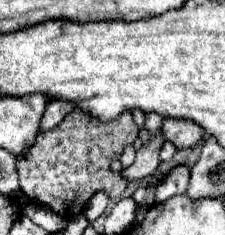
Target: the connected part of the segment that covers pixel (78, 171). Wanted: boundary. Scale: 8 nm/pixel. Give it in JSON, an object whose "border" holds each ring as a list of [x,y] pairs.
{"border":[[[79,112],[67,114],[59,126],[39,134],[29,152],[17,160],[21,190],[29,200],[39,202],[65,218],[85,210],[89,198],[97,192],[105,192],[113,198],[115,190],[115,198],[121,198],[127,182],[119,172],[111,172],[109,164],[121,156],[127,144],[133,144],[137,130],[131,112],[123,112],[123,116],[111,124],[95,124],[95,120],[79,116]]]}

